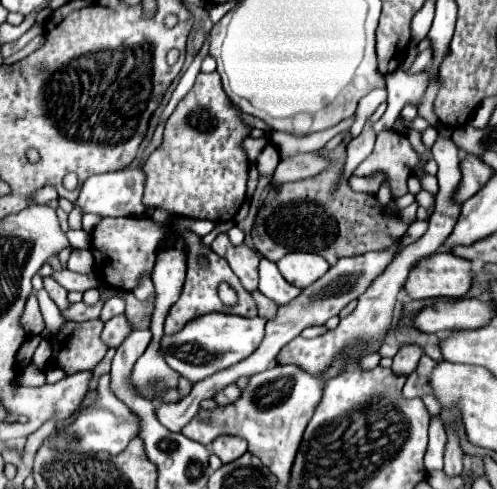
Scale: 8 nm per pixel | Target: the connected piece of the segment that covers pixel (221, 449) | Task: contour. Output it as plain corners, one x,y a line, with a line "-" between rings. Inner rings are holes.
218,436
212,442
212,450
226,464
240,458
246,452
246,440
238,436

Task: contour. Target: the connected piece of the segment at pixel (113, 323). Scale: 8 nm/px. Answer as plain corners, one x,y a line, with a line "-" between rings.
122,314
122,316
116,316
116,318
112,318
112,320
108,320
108,322
104,324
102,342
104,342
106,346
116,348
116,346
120,346
120,342
126,338
126,334
130,334
130,324
128,324
126,316

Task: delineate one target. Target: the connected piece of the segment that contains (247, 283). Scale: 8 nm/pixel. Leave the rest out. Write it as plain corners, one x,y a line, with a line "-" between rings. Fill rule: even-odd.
218,237
212,244
212,250
226,258
230,268
234,270
234,274
240,278
242,286
248,290
248,292
254,292
258,290
258,262
260,262
260,256
258,252
250,250
246,244
234,246
228,237

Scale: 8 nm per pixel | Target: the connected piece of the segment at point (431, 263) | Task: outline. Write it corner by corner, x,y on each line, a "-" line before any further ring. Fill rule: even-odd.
432,254
404,284
410,298
462,298
472,286
472,262
456,254

